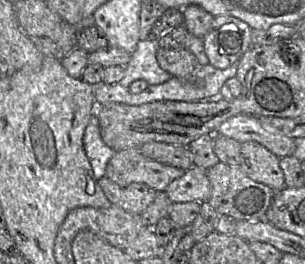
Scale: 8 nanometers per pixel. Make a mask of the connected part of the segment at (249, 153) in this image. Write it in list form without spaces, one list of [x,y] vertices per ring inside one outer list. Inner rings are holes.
[[[257,142],[241,143],[239,167],[250,179],[267,185],[275,192],[285,187],[279,160],[279,157]]]

